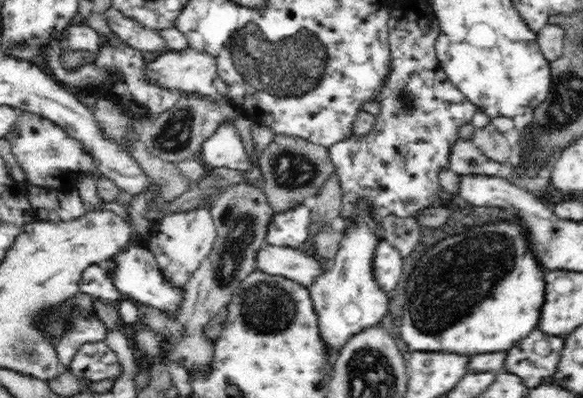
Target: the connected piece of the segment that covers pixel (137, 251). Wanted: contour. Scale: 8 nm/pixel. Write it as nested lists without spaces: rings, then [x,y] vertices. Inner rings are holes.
[[[132,240],[128,246],[119,250],[111,259],[117,264],[117,268],[113,272],[108,272],[105,267],[105,275],[111,278],[113,285],[117,287],[123,298],[128,298],[133,302],[141,302],[141,304],[167,311],[167,313],[176,316],[179,311],[179,304],[183,300],[183,289],[175,289],[165,280],[165,277],[161,275],[161,269],[158,267],[154,254],[148,246]]]

